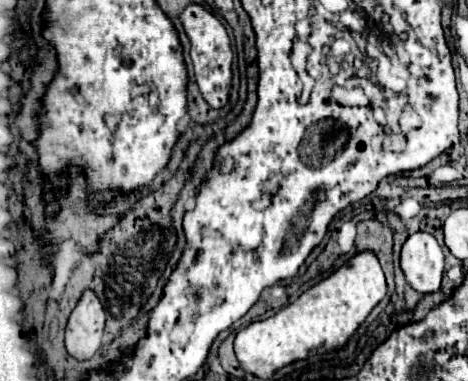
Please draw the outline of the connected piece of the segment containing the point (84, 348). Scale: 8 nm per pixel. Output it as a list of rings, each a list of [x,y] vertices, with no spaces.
[[[89,290],[81,296],[77,308],[69,318],[65,332],[67,352],[77,360],[89,360],[101,346],[103,326],[105,310],[99,298]]]

